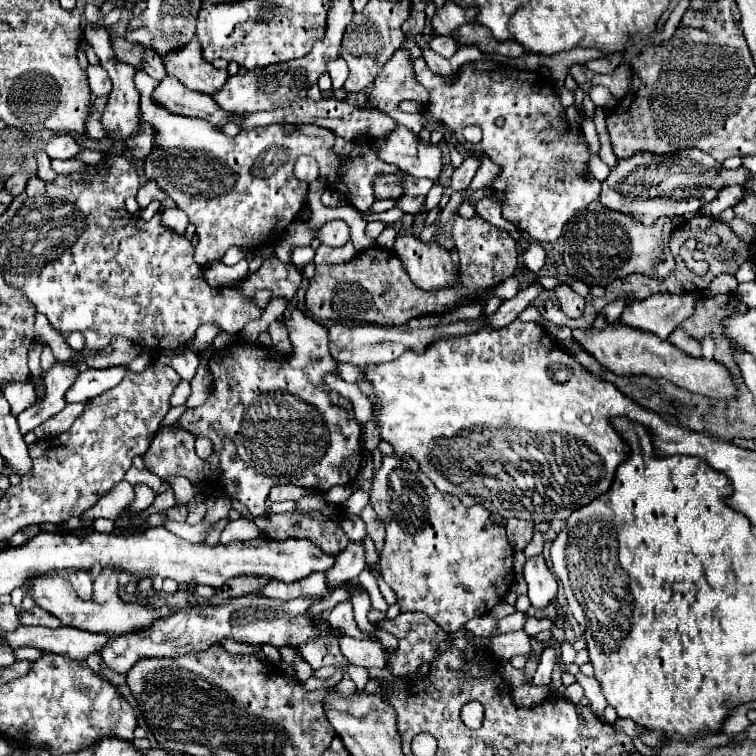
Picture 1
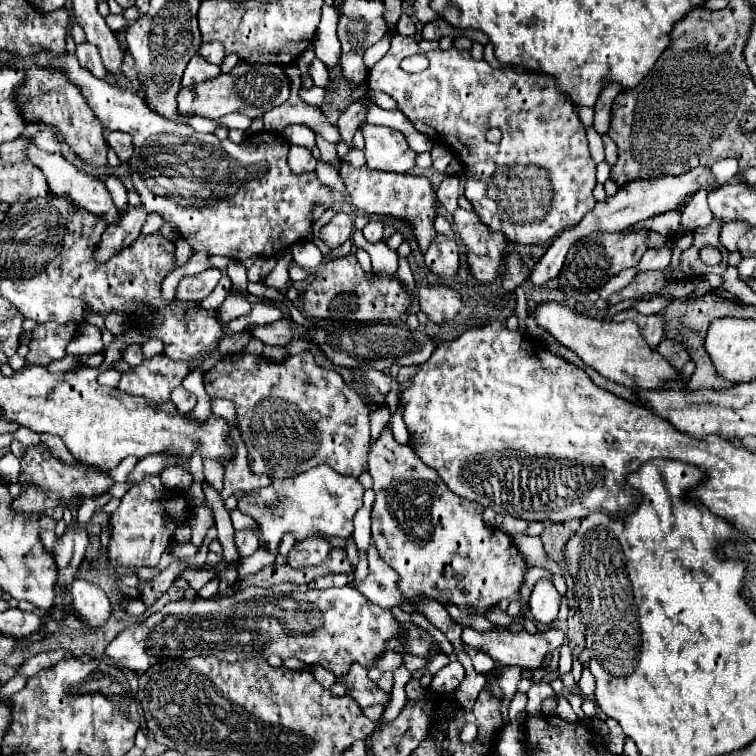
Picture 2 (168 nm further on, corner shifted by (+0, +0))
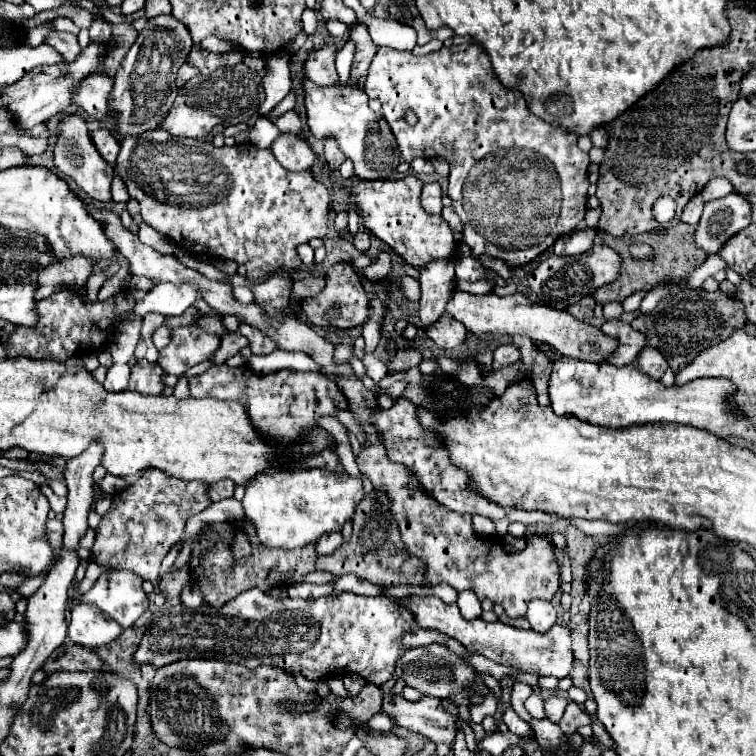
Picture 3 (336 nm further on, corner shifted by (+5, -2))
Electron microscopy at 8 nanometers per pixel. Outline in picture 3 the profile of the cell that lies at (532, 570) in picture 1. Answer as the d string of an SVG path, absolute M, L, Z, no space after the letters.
M534 600L528 606L528 614L526 620L530 622L532 630L536 632L546 632L556 620L558 620L558 612L554 610L554 606L550 602L542 602L542 600Z

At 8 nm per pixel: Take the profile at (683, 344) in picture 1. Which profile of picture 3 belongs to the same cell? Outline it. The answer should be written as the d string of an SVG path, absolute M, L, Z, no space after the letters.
M646 346L646 348L640 352L636 364L638 364L638 370L646 372L648 376L652 376L652 378L656 378L656 380L660 380L662 374L666 372L666 368L668 368L666 358L662 358L662 354L660 354L658 350L650 348L650 346Z

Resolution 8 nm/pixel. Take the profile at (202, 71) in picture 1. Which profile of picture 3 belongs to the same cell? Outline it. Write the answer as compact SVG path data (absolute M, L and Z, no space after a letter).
M184 62L184 64L180 66L180 70L178 70L176 84L178 84L178 86L182 86L182 84L186 84L190 78L194 78L194 76L198 76L198 74L200 74L200 70L198 70L196 66L192 66L192 64Z

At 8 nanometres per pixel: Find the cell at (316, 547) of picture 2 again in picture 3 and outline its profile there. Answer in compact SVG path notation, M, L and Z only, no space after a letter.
M330 532L330 534L322 534L322 538L316 540L316 554L332 554L338 546L342 544L342 534L340 532Z

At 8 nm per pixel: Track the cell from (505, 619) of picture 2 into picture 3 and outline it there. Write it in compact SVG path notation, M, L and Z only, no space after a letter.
M472 590L460 592L456 604L458 604L458 608L460 608L462 618L466 618L466 620L474 620L474 618L480 618L480 616L482 616L480 602L478 602L478 598L476 598L476 594L474 594Z

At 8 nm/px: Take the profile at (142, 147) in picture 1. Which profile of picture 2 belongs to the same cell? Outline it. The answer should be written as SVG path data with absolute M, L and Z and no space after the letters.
M109 132L107 134L107 144L115 150L115 154L127 162L131 158L133 152L133 144L131 144L131 136L127 136L125 132Z

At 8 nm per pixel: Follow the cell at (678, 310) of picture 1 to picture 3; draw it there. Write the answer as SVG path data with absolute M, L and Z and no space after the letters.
M608 320L600 326L600 330L608 336L616 336L620 340L618 350L608 358L610 364L614 366L626 366L632 364L638 354L642 352L642 348L646 346L646 336L638 334L638 330L634 330L628 322L624 320Z

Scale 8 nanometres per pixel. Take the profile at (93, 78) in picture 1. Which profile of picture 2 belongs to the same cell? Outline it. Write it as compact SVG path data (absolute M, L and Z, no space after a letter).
M81 42L81 44L77 44L75 54L77 54L79 62L91 70L93 76L99 76L99 78L105 78L107 76L107 70L105 70L105 66L101 62L99 48L97 46L93 46L89 42Z

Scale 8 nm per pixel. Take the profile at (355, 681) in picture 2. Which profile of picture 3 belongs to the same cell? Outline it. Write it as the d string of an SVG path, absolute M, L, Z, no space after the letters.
M394 678L382 684L386 698L382 700L382 714L390 716L398 726L426 736L432 742L452 742L456 736L454 718L442 708L440 698L422 696L418 702L408 702L404 696L394 694Z

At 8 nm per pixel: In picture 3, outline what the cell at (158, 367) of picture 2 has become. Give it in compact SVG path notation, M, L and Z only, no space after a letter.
M146 358L138 360L138 364L132 368L128 388L138 390L146 396L160 396L164 386L164 370L160 368L160 364L152 364Z

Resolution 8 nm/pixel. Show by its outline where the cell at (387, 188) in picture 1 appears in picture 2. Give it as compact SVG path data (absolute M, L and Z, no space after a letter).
M341 164L339 176L345 182L345 188L349 192L351 204L365 212L365 214L379 214L379 216L391 216L401 222L407 222L413 228L413 236L419 244L419 250L425 252L433 238L437 236L433 222L437 218L437 206L435 206L435 190L431 182L425 176L411 176L411 174L391 174L391 172L371 172L369 168L351 168L349 164Z

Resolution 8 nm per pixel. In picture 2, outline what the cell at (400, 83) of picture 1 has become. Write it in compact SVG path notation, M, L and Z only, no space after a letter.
M353 102L353 104L339 116L337 128L339 128L339 134L341 134L341 142L351 144L355 130L357 130L359 124L363 124L363 120L365 120L365 114L367 114L365 106L359 104L359 102Z

